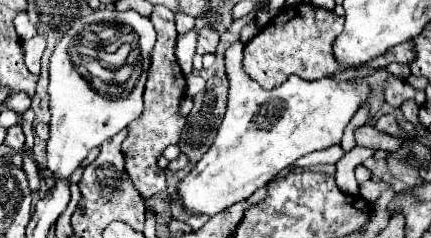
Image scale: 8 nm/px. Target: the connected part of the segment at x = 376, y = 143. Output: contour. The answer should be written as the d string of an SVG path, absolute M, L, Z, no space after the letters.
M360 127L356 129L356 143L362 147L372 147L372 149L388 149L388 151L398 151L404 143L404 137L394 137L388 133L378 131L376 127Z

